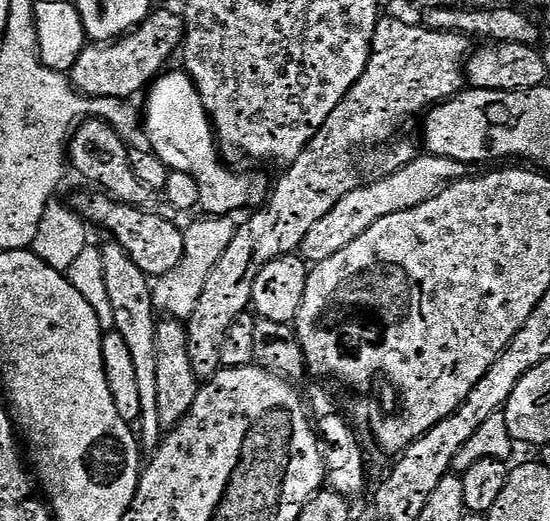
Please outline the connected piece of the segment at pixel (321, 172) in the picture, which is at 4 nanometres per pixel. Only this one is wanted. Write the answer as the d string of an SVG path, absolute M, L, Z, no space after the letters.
M380 17L377 28L373 32L373 44L371 45L371 55L369 56L369 64L365 64L365 72L361 72L361 80L357 80L357 84L353 84L353 88L349 88L349 92L345 92L345 100L341 100L341 104L337 104L337 108L333 108L333 112L329 112L329 120L325 120L325 124L321 124L321 128L313 136L313 140L309 140L309 144L301 152L301 156L297 156L295 162L290 163L286 167L287 170L279 178L279 183L274 183L273 189L270 191L266 203L254 211L255 214L247 223L236 225L235 235L229 244L229 248L225 248L225 252L221 252L221 260L217 260L217 264L213 264L213 272L209 272L209 280L205 280L205 288L201 291L201 297L197 300L197 308L193 308L193 312L185 320L187 328L187 344L189 346L189 364L193 366L193 372L201 380L212 378L219 370L224 369L221 364L221 343L225 340L225 331L229 329L229 324L233 324L233 320L237 320L239 314L248 313L251 306L251 297L253 296L253 284L257 280L257 275L261 273L261 268L265 268L265 264L269 264L273 260L277 260L282 254L293 254L298 251L299 246L305 240L305 236L309 236L309 228L313 228L313 224L317 224L317 220L321 220L321 216L325 216L325 212L329 212L329 208L333 208L333 204L337 204L337 200L341 200L341 196L345 196L350 190L354 190L357 185L355 173L358 172L359 166L355 162L363 162L366 158L383 158L383 162L387 168L391 170L400 170L405 164L409 164L417 156L417 149L407 138L398 138L399 129L410 120L414 114L422 115L424 112L431 109L432 106L447 101L449 98L454 98L460 93L465 86L465 67L467 65L467 56L473 49L473 42L470 37L465 34L455 33L453 31L435 31L422 24L414 26L411 22L402 22L399 18Z

